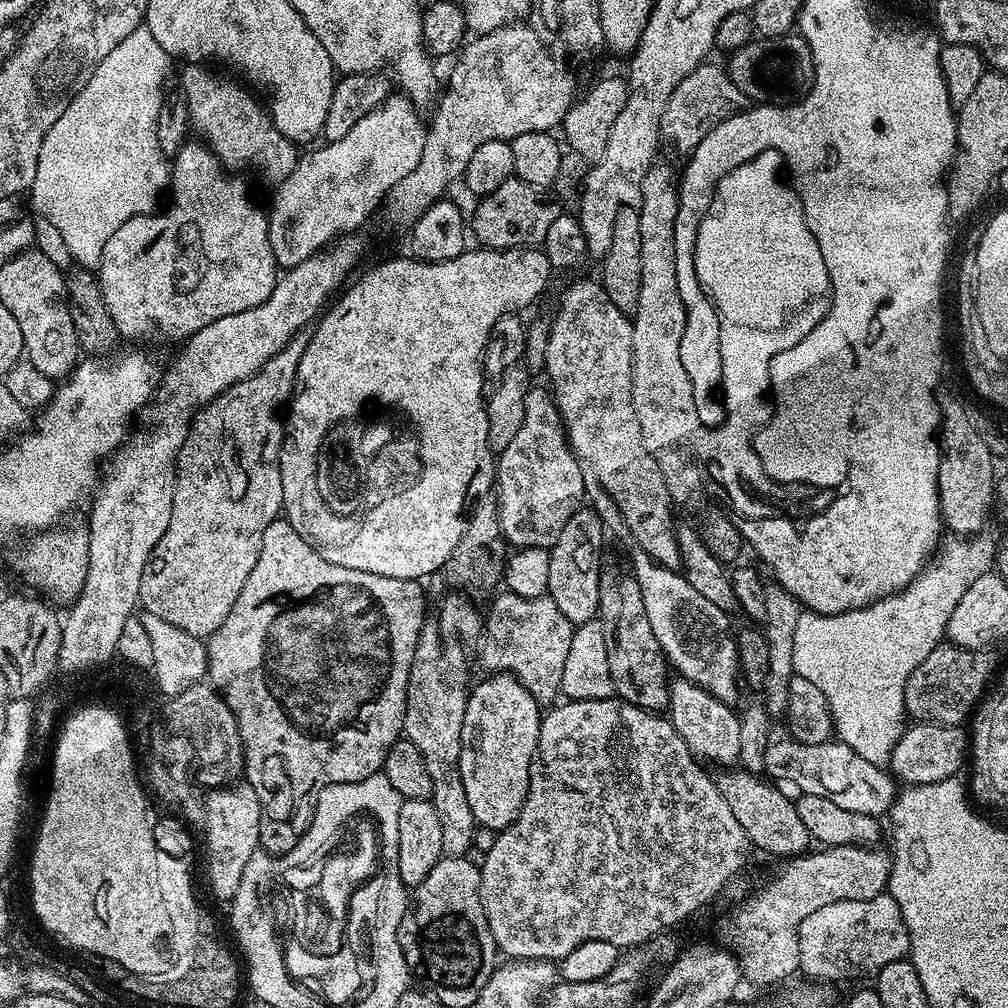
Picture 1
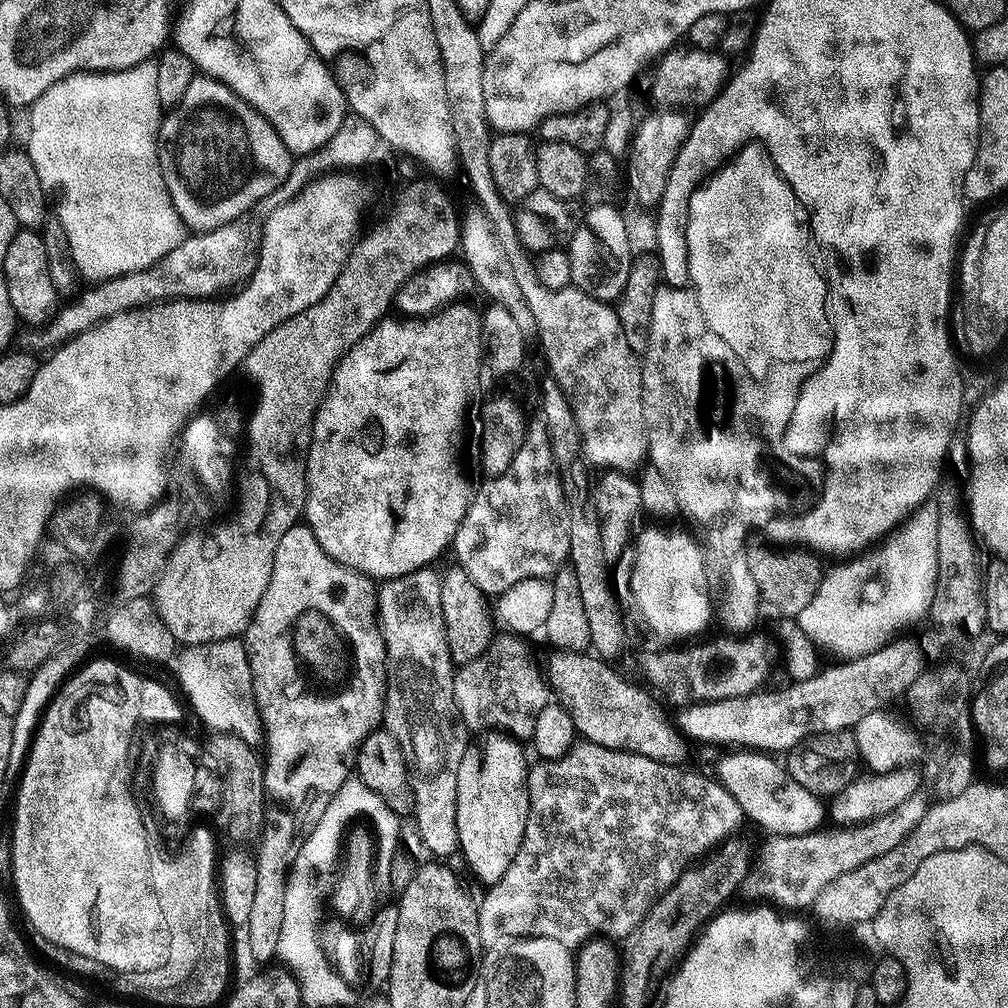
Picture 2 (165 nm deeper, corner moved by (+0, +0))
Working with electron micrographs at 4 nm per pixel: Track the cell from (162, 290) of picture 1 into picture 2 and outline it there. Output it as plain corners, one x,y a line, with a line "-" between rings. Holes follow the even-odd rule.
197,74
194,82
190,82
186,94
182,94
182,102
178,102
175,108
171,109
160,121
160,133
156,139
156,149
158,150
158,162
162,170
162,178
166,182
166,190
170,194
170,198
174,202
174,206
178,210
178,214
184,219
185,229
191,230
193,233
211,232
213,228
230,224
241,219
243,212
248,212
255,206
259,200
267,198
271,192
275,193
284,185
285,178
290,174
294,163
293,153
288,151
288,147
282,142
282,138
274,130
274,126
265,118
263,114
254,106
250,106
238,94
234,94
234,90
230,90
222,82
212,79
211,76

